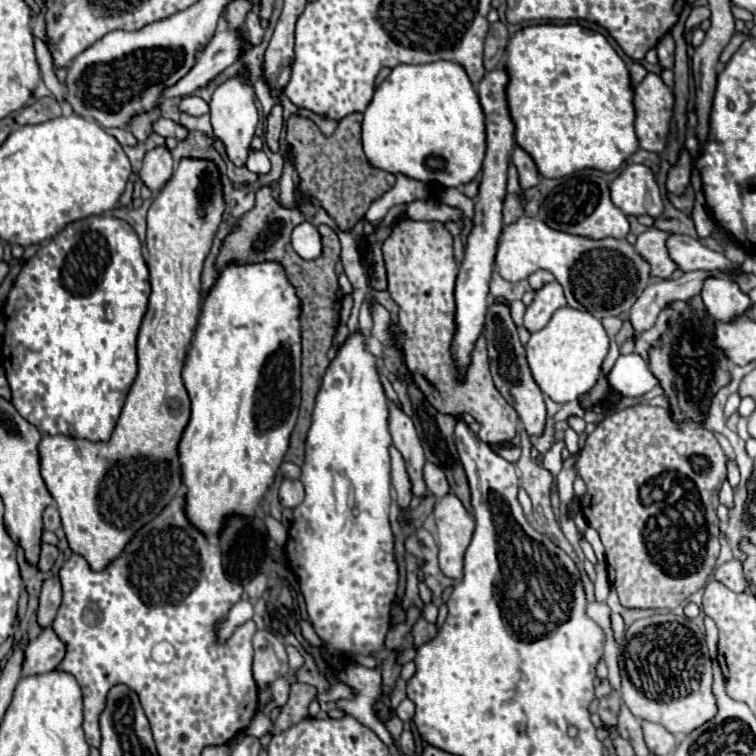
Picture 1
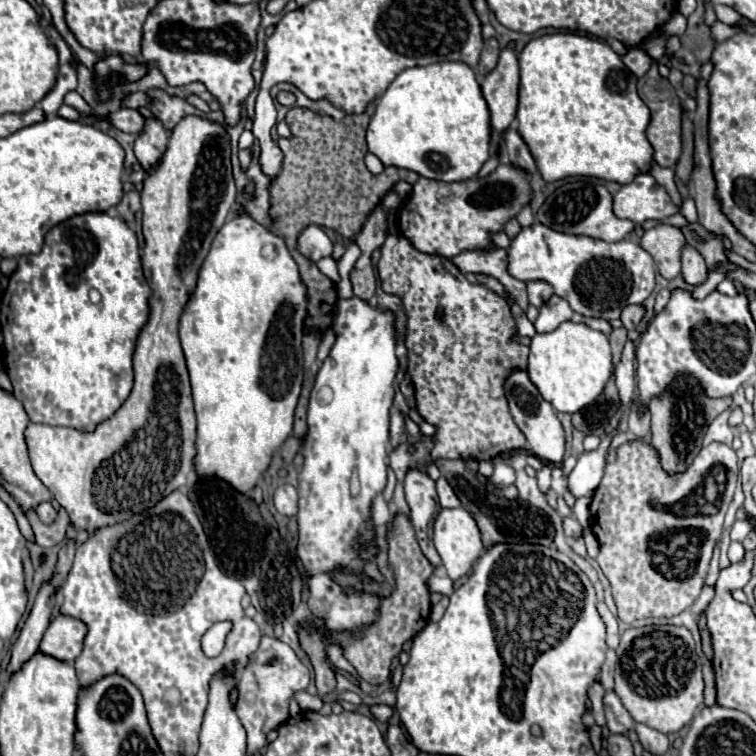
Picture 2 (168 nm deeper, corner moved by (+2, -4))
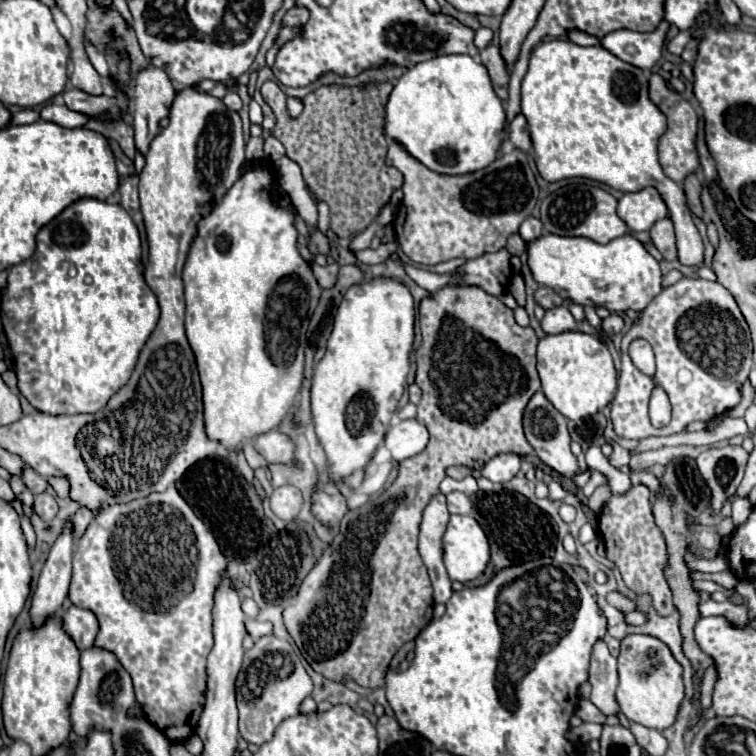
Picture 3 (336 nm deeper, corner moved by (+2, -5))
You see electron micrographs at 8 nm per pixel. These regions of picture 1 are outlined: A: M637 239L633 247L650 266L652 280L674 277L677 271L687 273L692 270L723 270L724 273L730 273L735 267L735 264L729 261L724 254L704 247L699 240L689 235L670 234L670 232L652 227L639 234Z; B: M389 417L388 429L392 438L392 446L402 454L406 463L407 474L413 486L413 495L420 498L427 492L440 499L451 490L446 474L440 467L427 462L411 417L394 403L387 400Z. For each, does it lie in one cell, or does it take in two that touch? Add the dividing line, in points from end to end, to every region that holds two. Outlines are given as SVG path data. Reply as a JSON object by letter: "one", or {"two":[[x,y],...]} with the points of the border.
{"A":{"two":[[671,234],[664,244],[677,270]]},"B":{"two":[[426,461],[421,472],[423,483],[428,491]]}}

